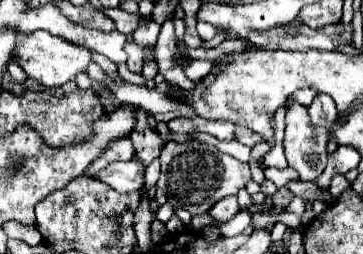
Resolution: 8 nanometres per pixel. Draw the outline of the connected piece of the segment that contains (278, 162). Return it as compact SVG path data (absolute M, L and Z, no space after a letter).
M277 139L277 143L273 145L273 149L267 155L263 155L263 161L265 161L267 167L284 169L288 166L283 145L281 145L281 139Z

